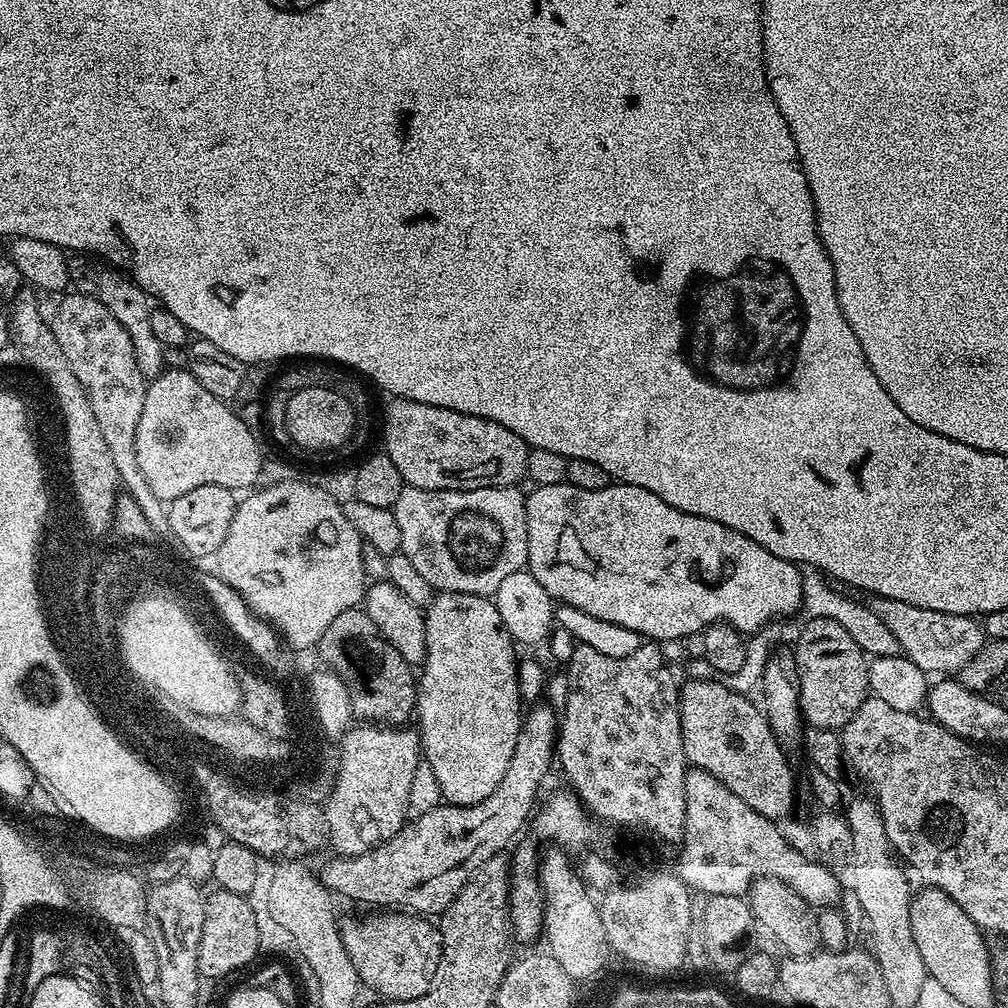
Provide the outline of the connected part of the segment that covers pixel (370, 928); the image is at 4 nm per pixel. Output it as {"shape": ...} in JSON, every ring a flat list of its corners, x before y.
{"shape":[[376,910,373,916,356,916,339,925,354,969,362,982,385,1001,413,1000,432,989,438,979,444,937,431,919,403,910]]}

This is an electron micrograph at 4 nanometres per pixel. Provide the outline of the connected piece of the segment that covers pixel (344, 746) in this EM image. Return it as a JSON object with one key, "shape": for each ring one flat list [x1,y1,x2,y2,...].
{"shape":[[388,726,381,728,384,728,381,732,360,732,357,736,355,731,350,730,338,744,338,761,344,768,340,772,339,789,336,791,336,808,332,808,334,842,331,847,341,856,361,856,374,850,401,832,409,819,410,782,416,765,422,760,421,754,414,754,413,749,421,749,421,746,413,731,393,730]]}

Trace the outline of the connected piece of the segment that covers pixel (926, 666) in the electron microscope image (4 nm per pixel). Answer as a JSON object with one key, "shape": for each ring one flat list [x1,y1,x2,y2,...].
{"shape":[[885,596,873,599,870,607,879,620,898,638,903,656,914,662,927,674,958,674,986,642,984,629,979,619,959,616,938,610,926,610,922,606,910,606,910,602,898,602]]}

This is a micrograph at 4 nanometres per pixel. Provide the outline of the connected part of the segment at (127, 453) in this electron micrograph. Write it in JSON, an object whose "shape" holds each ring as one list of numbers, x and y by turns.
{"shape":[[72,290,57,300,60,301,56,304,56,313,50,316,54,337,88,396,90,406,94,406,94,418,98,418,98,426,102,426,102,438,106,438,106,448,110,450,110,458,114,458,120,483,127,495,141,507,150,526,159,534,167,533,168,510,165,501,160,500,154,490,150,490,142,470,138,470,138,458,134,450,134,434,142,414,146,387,142,370,138,370,134,342,130,342,130,334,126,334,122,322,118,322,118,318,114,318,114,314,106,310,98,298]]}

